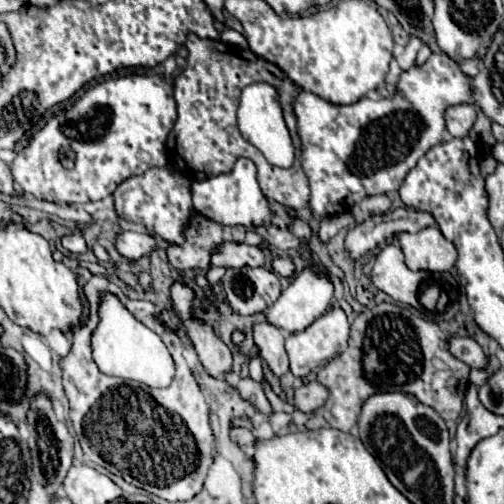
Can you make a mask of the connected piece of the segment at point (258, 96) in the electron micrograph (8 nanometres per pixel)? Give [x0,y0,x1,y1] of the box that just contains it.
[237,82,293,168]

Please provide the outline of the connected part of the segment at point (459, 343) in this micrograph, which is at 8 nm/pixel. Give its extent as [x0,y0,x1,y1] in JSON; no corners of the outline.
[449,338,487,368]

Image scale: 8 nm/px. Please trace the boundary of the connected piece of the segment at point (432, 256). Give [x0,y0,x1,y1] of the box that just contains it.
[399,226,457,272]

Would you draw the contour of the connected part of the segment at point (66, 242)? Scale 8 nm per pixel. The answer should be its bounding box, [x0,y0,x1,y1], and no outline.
[61,234,87,254]

